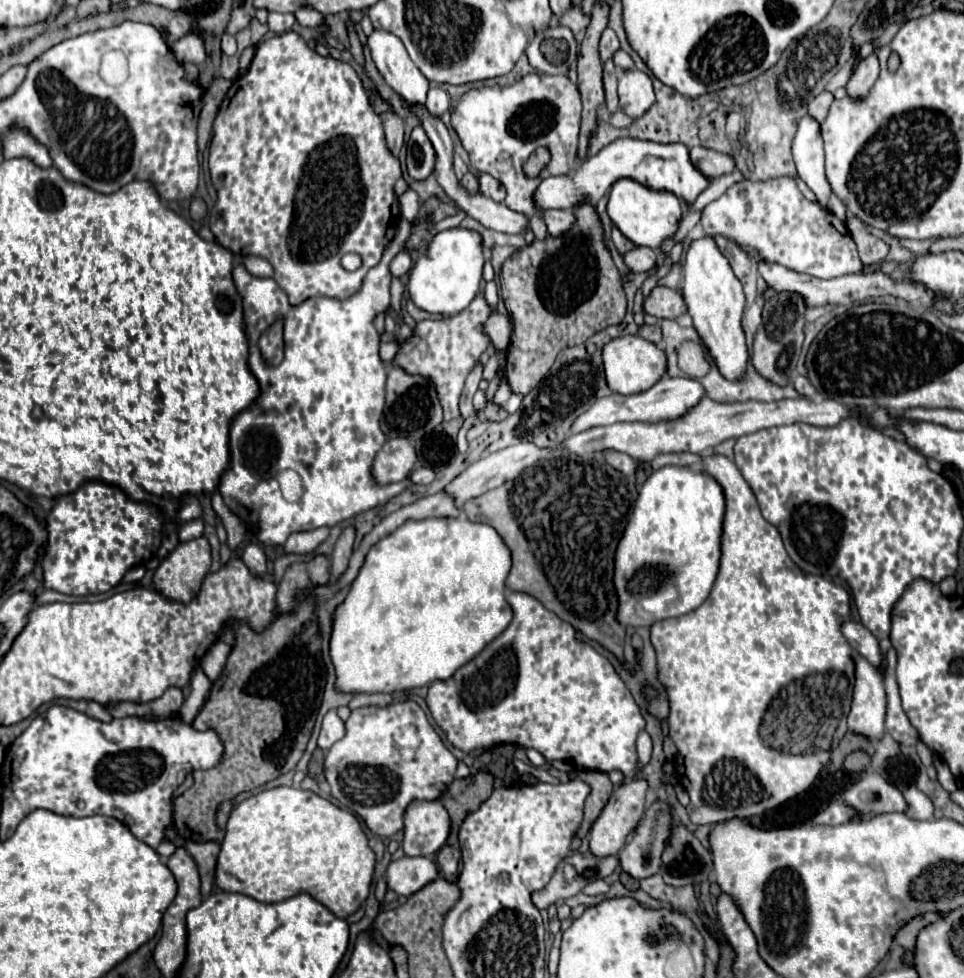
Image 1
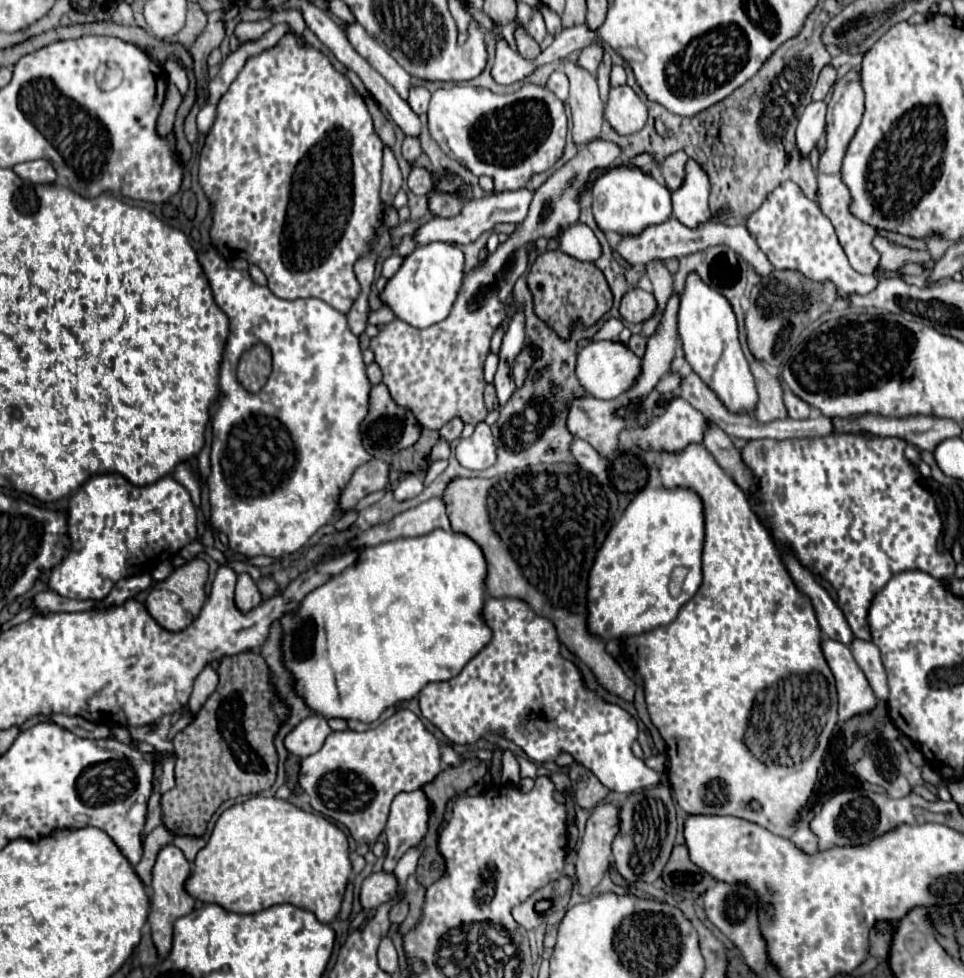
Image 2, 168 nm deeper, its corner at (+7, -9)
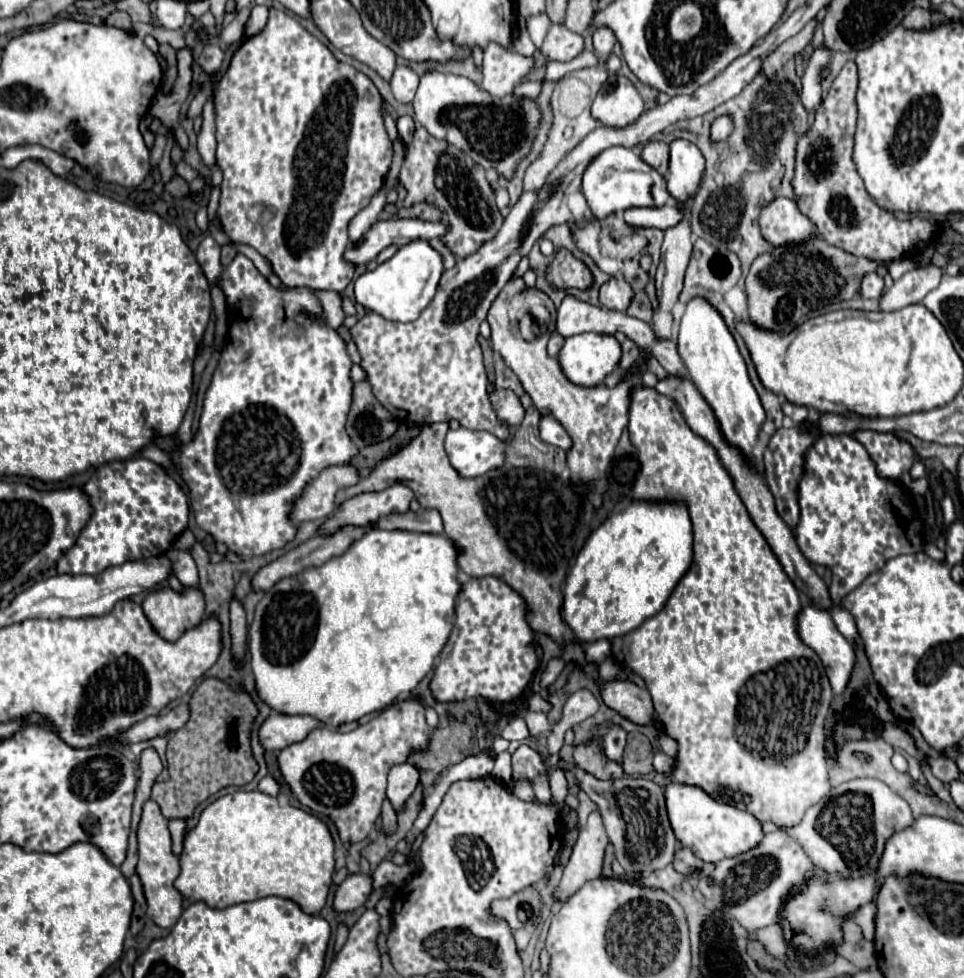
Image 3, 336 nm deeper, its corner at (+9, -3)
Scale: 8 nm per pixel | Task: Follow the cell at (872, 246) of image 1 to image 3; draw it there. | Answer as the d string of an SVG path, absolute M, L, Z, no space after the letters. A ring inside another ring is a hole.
M847 62L847 64L843 66L843 70L839 72L839 76L833 80L833 84L831 84L831 88L829 88L829 94L825 96L825 100L823 100L821 106L817 108L813 126L811 126L811 128L807 130L807 134L797 142L797 166L795 166L795 178L793 178L795 198L797 198L797 204L799 204L801 212L807 214L807 216L817 224L817 230L819 230L819 234L823 236L823 240L827 240L827 242L829 242L831 246L835 246L835 248L843 248L845 252L849 252L849 254L853 254L853 256L865 256L865 258L873 258L873 260L897 260L897 258L909 256L911 252L913 252L913 256L915 256L915 250L927 248L931 236L935 234L937 222L935 222L935 220L921 220L921 218L911 218L911 220L903 220L903 222L901 222L901 220L895 220L891 212L879 208L879 206L869 198L869 194L867 194L867 190L865 190L865 186L863 186L863 180L861 180L861 176L857 174L855 164L853 164L853 160L851 160L851 152L853 152L853 134L855 134L855 122L857 122L857 104L855 104L857 82L859 82L859 80L857 80L857 68L855 68L855 64L853 64L853 62Z

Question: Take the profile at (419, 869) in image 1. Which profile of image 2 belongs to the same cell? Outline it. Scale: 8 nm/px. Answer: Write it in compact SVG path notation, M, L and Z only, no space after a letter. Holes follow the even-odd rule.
M377 872L363 880L361 890L359 890L359 902L363 910L375 910L383 902L393 898L395 890L397 890L397 880L393 878L393 874Z

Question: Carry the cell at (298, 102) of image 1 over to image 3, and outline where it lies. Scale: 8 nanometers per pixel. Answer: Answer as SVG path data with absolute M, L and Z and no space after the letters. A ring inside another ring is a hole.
M269 10L269 22L265 30L257 36L251 36L241 48L235 52L227 74L219 80L215 90L215 126L217 126L217 166L223 172L221 182L221 198L217 208L217 218L221 222L223 232L235 244L253 246L263 258L267 258L273 266L273 272L279 276L285 288L307 286L311 290L333 290L343 292L351 280L355 278L355 264L347 262L343 252L347 250L347 226L357 212L361 212L373 194L383 186L389 164L391 164L391 140L383 126L383 112L381 112L381 96L373 82L357 72L353 66L339 62L327 46L323 46L315 36L311 36L295 18L287 16L281 10Z

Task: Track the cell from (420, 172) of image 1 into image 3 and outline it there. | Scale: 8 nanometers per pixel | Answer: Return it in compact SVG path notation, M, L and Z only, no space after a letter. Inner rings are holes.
M401 116L401 118L397 120L397 130L399 130L401 140L403 140L405 144L409 144L409 142L411 142L411 136L413 136L413 132L415 132L413 118L409 118L409 116Z

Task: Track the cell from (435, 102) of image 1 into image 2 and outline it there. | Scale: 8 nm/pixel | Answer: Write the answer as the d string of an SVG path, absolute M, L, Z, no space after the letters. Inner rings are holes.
M411 86L407 102L409 102L409 106L411 106L411 110L415 114L425 114L425 110L429 106L429 98L431 98L431 92L427 88L423 88L423 86Z

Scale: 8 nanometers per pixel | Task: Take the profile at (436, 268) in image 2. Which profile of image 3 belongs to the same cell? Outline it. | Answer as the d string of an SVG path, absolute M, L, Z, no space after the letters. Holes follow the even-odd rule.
M415 240L411 244L401 246L393 258L379 264L375 270L359 276L355 280L355 300L357 304L381 314L387 320L417 320L423 308L431 304L443 270L443 256L427 240Z

